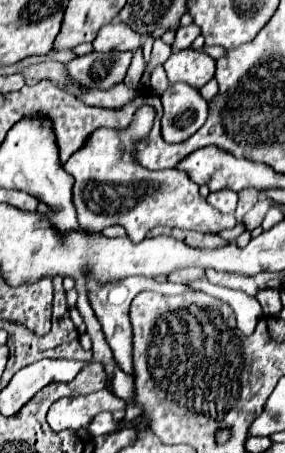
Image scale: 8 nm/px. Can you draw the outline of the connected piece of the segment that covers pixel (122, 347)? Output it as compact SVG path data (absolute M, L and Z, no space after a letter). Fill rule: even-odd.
M87 277L87 297L91 299L91 309L97 317L97 321L101 323L105 341L109 343L109 347L113 351L113 357L115 357L115 361L117 361L117 365L121 367L123 373L133 375L133 361L131 361L131 341L133 339L131 339L131 323L129 323L129 305L131 305L133 297L141 291L159 291L159 293L179 295L187 289L189 287L181 285L181 283L169 283L169 281L161 283L159 279L151 281L151 279L145 279L145 277L127 277L127 279L115 281L115 283L99 283L99 281Z

